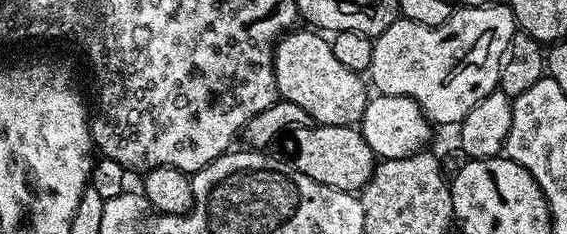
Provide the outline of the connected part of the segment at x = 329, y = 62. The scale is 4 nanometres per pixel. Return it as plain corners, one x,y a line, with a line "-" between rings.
294,29
281,36
273,52
273,67
277,94
287,103
296,104
306,110
313,122
319,126
350,127
359,124
365,112
370,95
367,84
362,83
361,74
340,64
334,55
331,42
321,33
312,29

